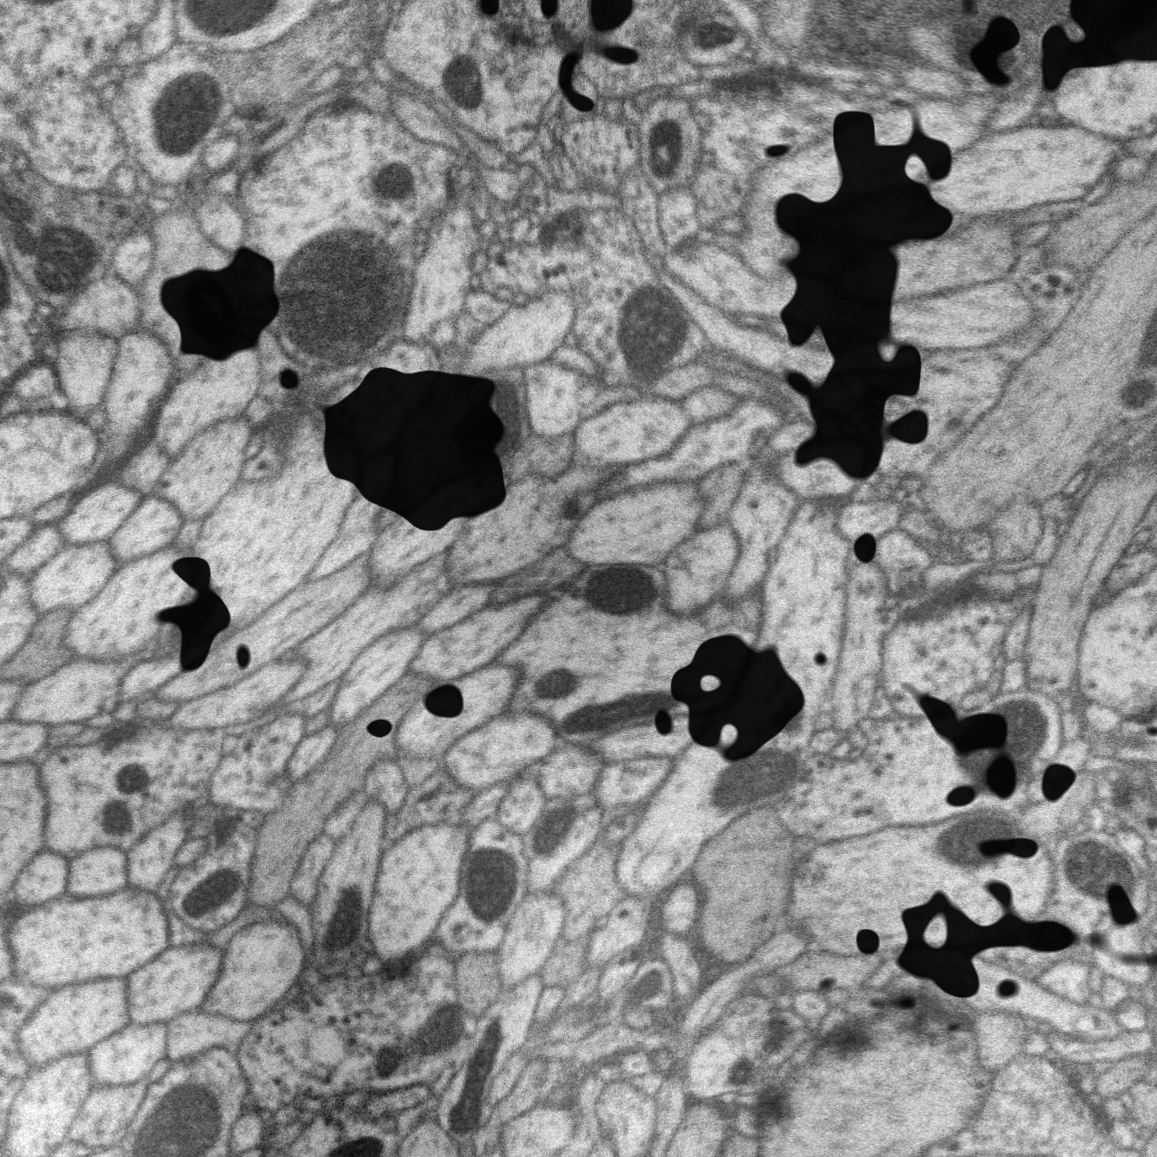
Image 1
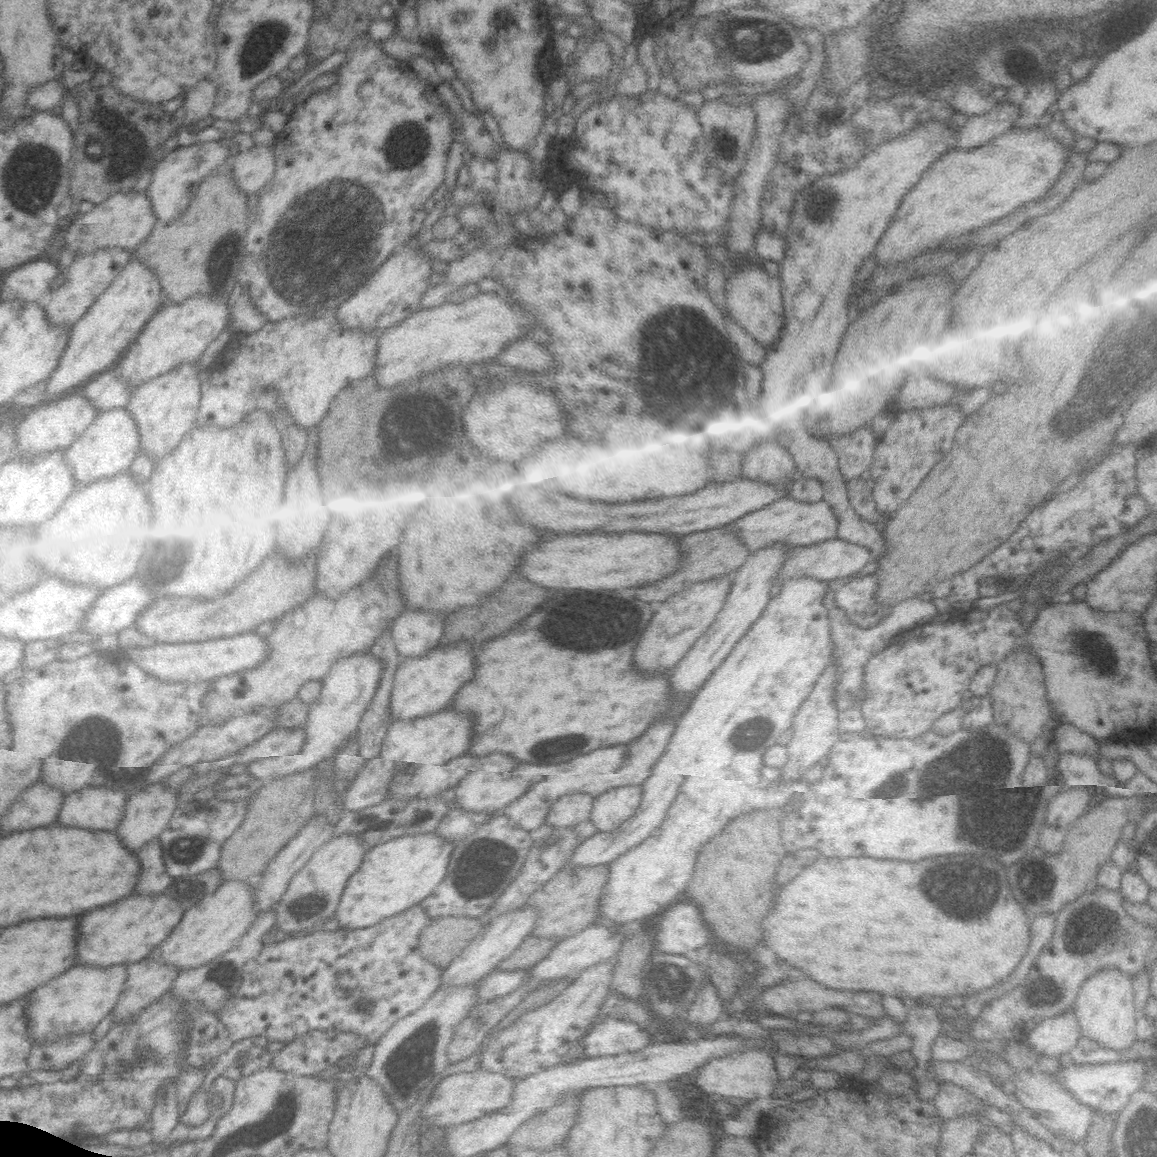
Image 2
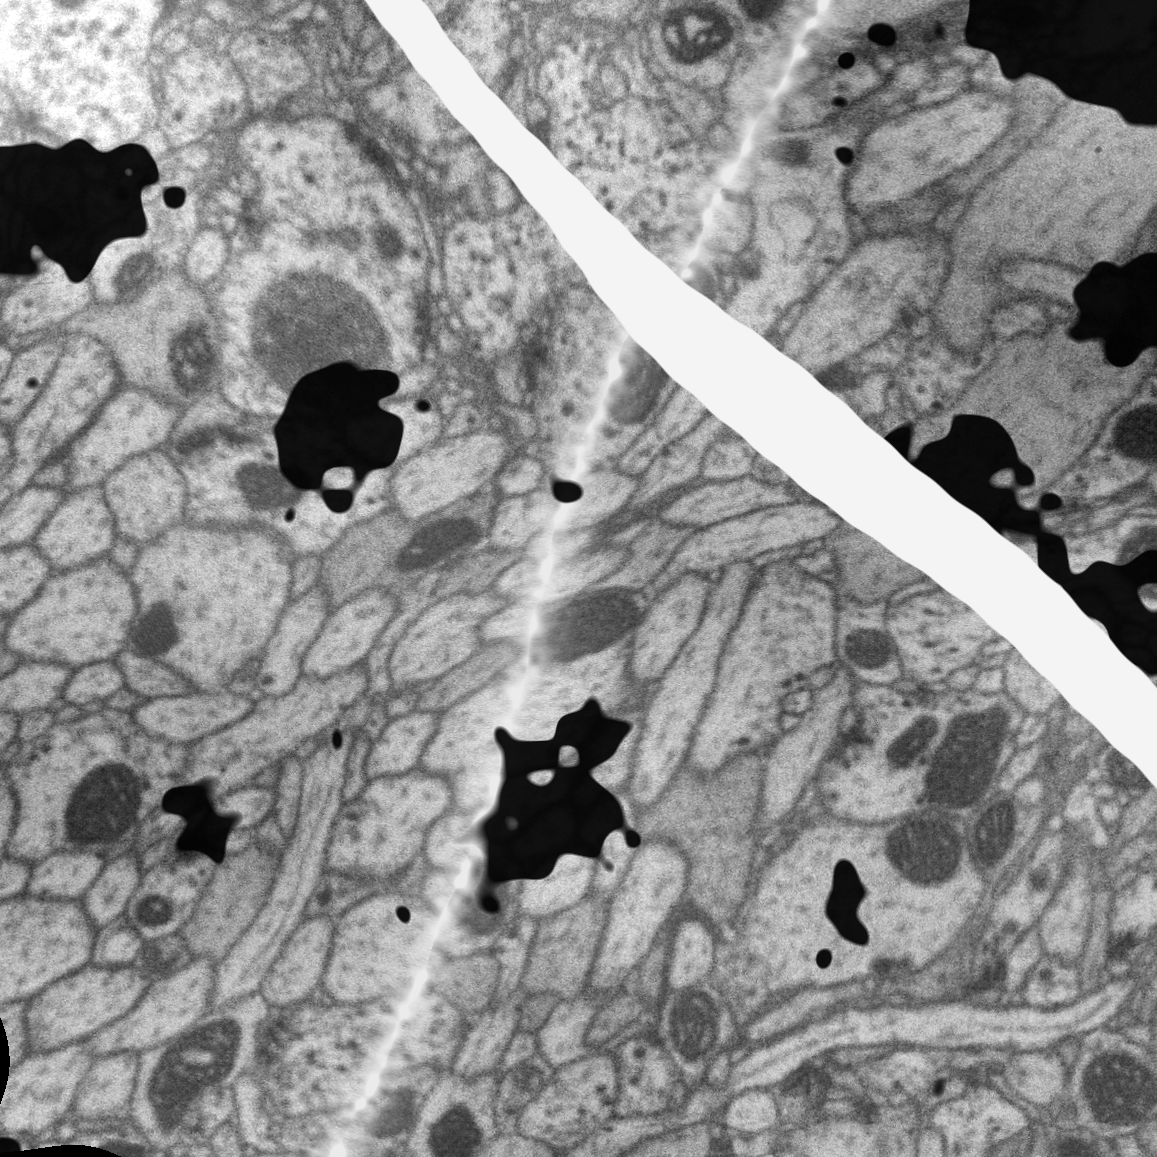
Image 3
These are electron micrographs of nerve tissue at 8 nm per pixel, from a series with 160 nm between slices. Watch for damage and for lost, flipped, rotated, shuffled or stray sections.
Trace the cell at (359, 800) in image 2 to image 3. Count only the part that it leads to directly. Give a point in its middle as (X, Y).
(357, 780)

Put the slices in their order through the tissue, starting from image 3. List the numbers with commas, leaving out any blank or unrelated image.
3, 2, 1

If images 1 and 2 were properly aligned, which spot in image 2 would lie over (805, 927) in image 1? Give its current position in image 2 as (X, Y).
(816, 948)

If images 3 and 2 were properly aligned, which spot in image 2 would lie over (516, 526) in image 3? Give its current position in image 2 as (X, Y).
(479, 448)

